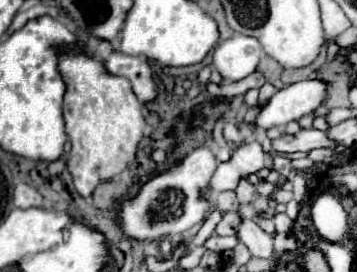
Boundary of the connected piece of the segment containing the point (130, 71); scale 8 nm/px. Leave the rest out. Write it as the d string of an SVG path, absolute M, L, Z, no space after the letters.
M98 40L98 48L94 50L94 56L98 54L110 74L126 76L132 82L132 90L142 104L148 104L158 96L158 86L154 82L154 74L146 60L142 60L140 56L128 56L128 54L120 56L112 48L112 44L106 40Z

